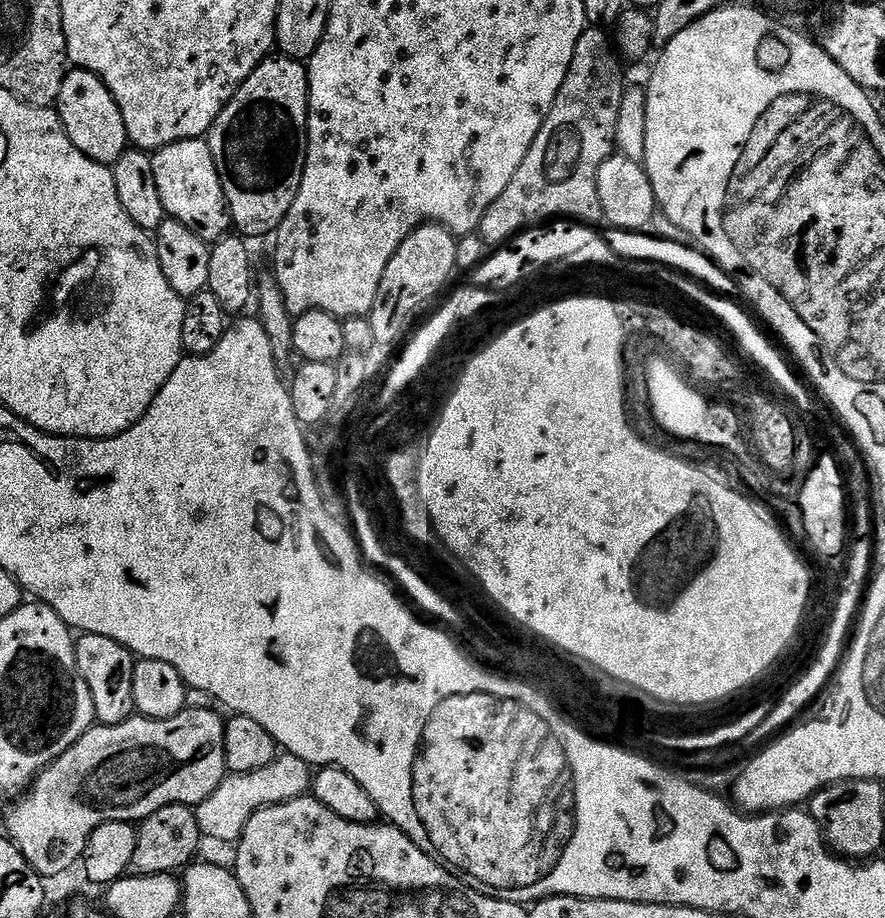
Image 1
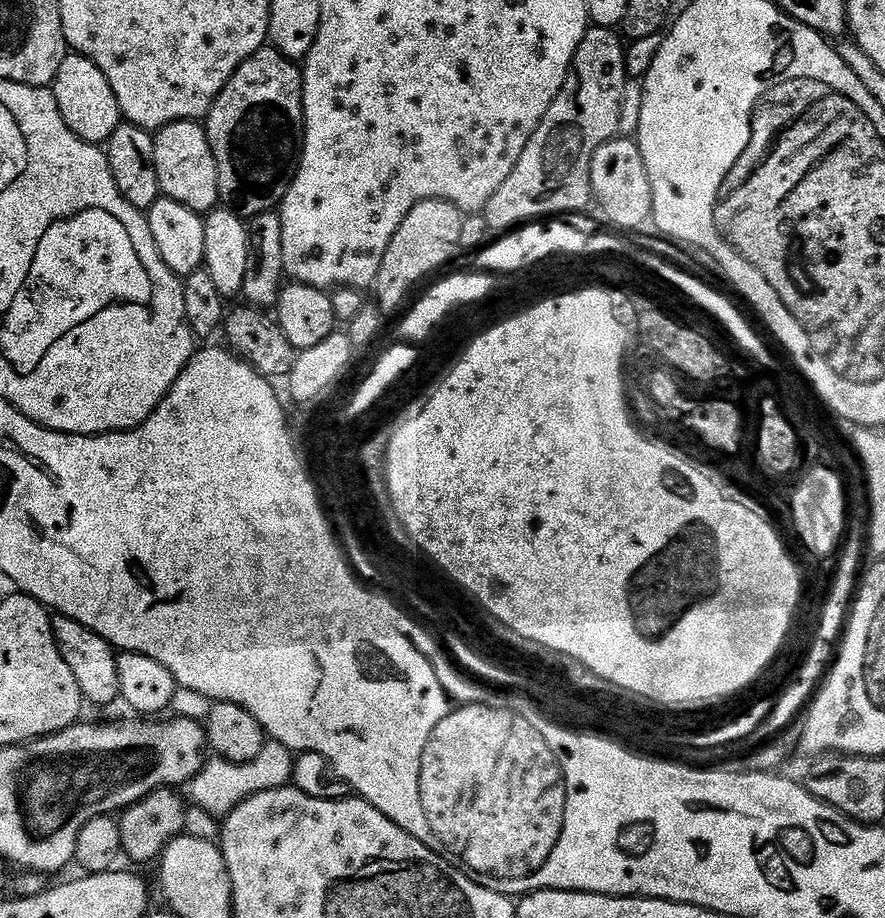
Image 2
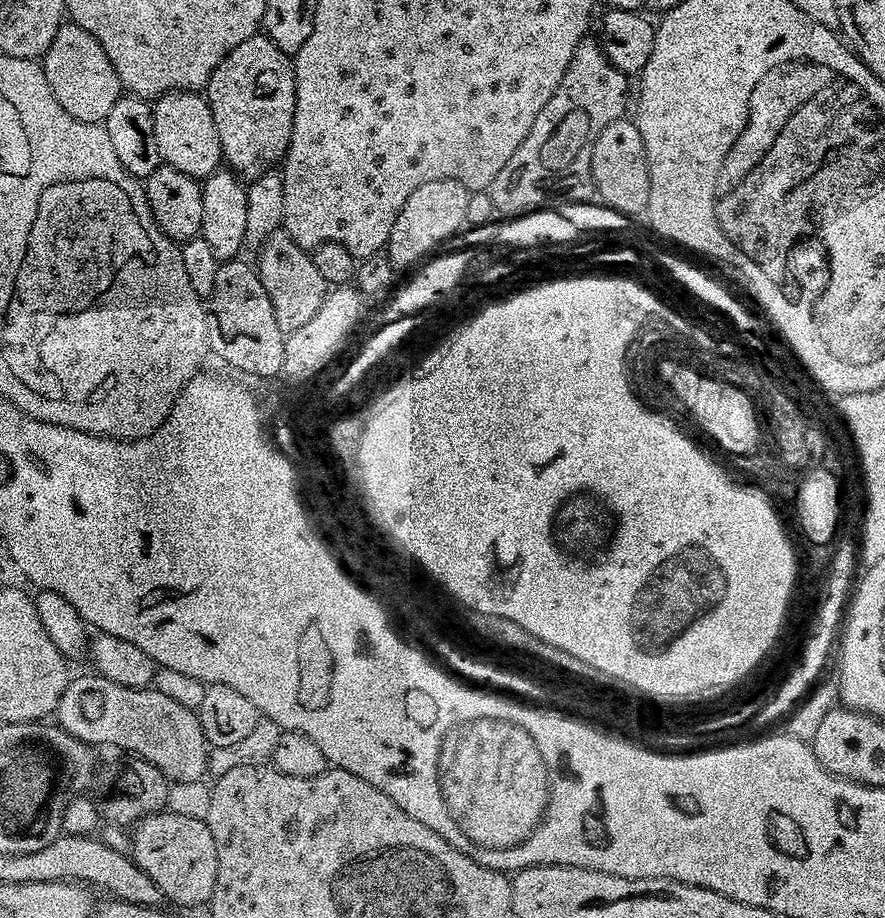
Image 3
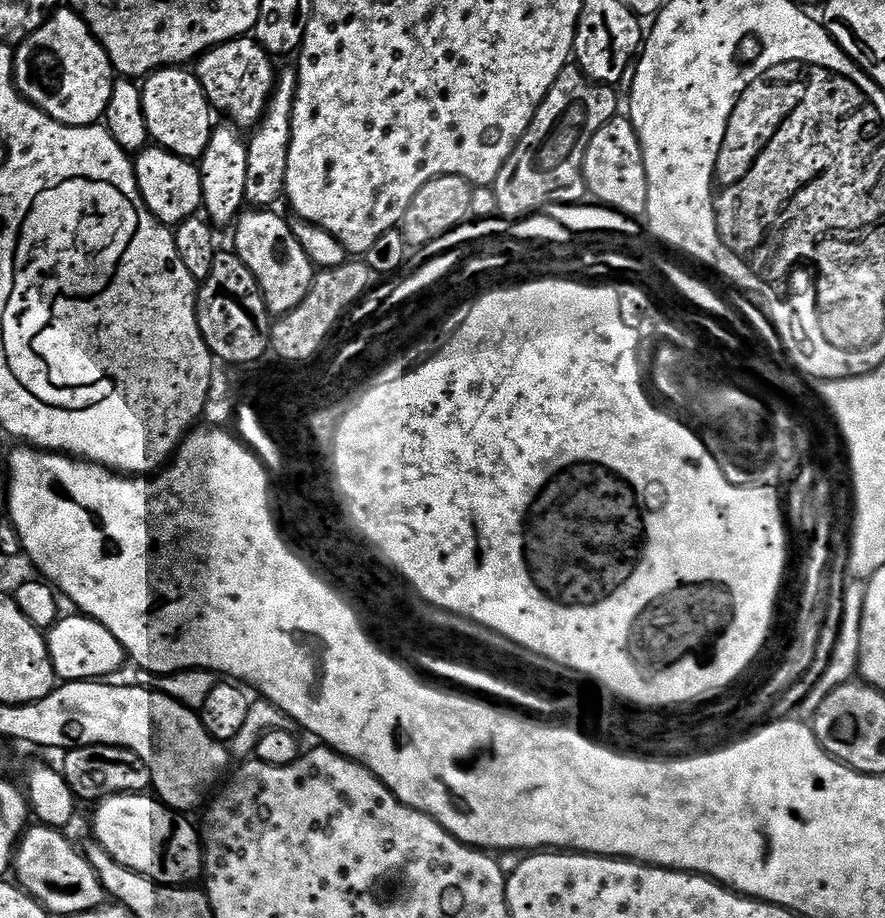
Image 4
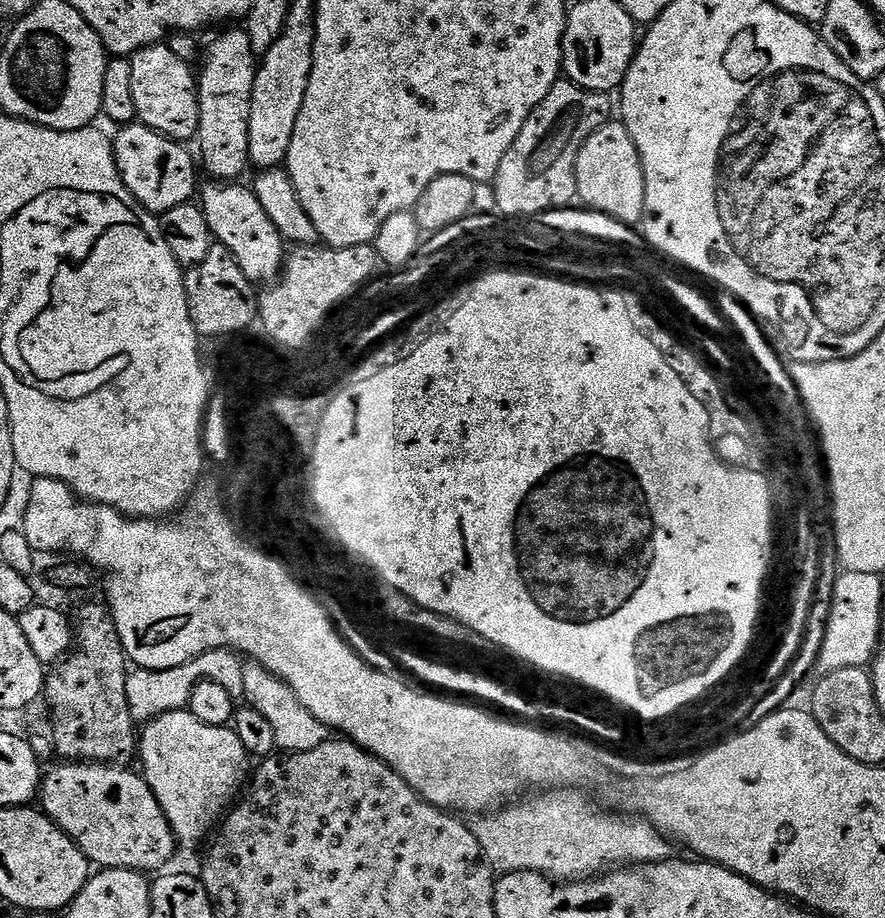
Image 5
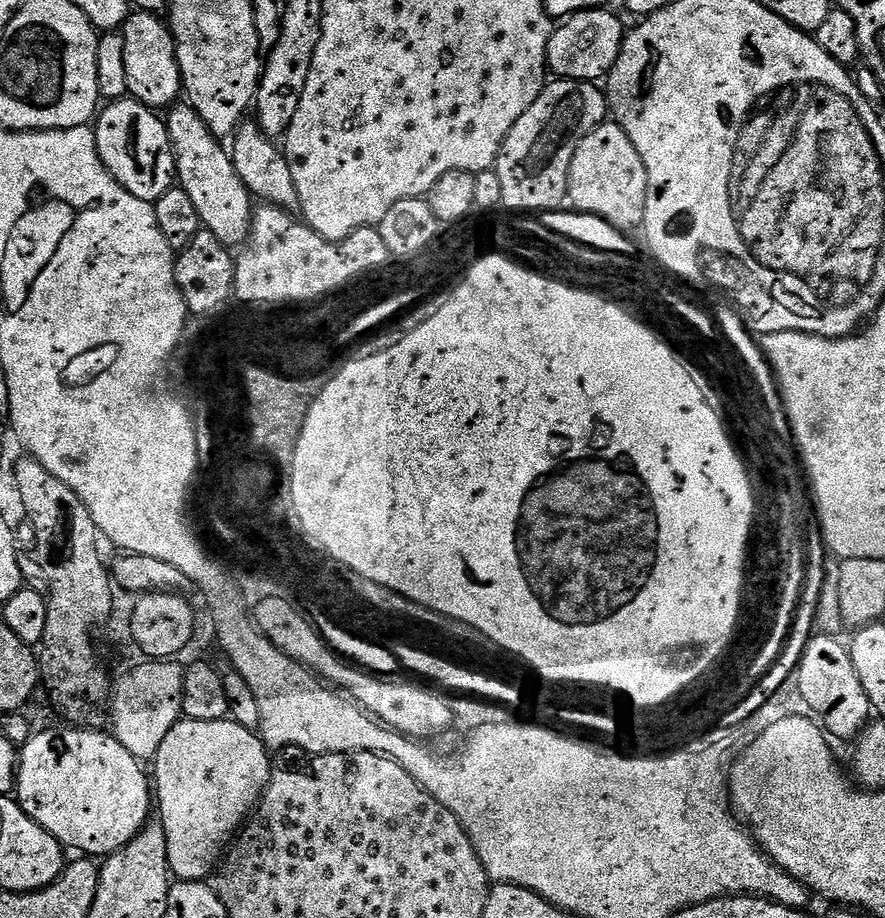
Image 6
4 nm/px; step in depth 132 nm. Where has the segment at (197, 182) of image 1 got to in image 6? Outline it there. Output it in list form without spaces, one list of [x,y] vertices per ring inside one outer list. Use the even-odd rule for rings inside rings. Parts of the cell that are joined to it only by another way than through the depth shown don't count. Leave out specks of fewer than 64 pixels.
[[[136,10],[125,20],[122,35],[124,38],[122,55],[126,62],[128,96],[153,110],[171,108],[182,96],[180,67],[171,28],[154,13]]]

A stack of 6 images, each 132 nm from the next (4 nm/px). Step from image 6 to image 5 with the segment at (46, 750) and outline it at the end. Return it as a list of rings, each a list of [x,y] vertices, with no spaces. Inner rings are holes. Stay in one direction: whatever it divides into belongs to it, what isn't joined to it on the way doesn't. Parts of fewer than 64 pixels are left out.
[[[60,762],[49,776],[47,773],[43,777],[38,800],[44,803],[44,815],[56,821],[56,825],[74,841],[93,865],[100,864],[96,866],[101,869],[133,868],[136,872],[156,874],[163,869],[160,868],[163,864],[171,862],[172,855],[178,849],[178,841],[156,793],[139,771],[131,772],[130,769],[128,766],[95,762]]]

